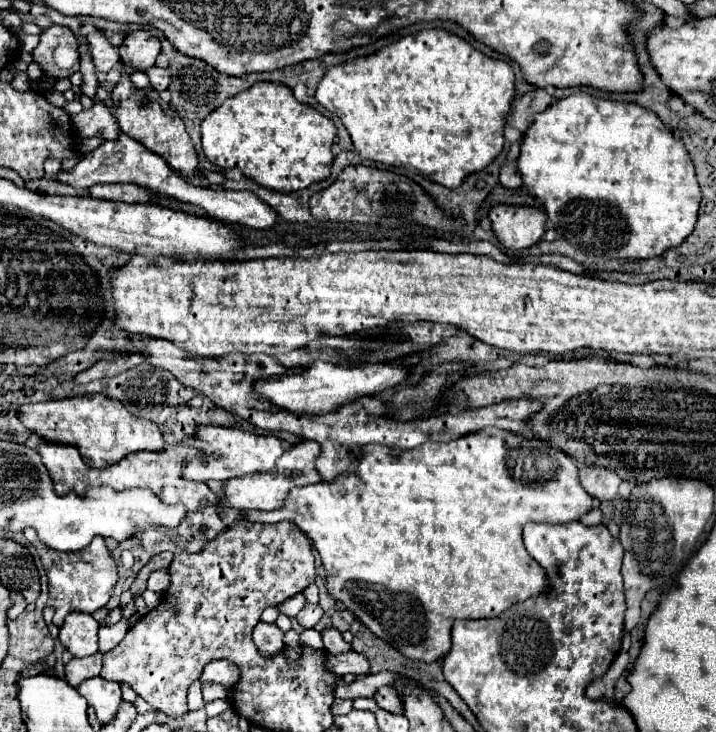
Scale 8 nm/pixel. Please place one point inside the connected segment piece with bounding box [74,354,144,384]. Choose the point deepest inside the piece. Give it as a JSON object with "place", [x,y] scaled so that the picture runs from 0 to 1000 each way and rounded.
{"place":[140,505]}

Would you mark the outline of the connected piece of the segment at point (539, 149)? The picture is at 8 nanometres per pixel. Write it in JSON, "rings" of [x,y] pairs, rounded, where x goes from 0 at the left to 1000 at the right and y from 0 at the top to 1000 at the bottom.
{"rings":[[[816,126],[799,128],[793,134],[785,134],[785,137],[774,139],[771,145],[765,145],[765,150],[749,156],[746,167],[732,180],[729,197],[726,197],[726,213],[721,219],[721,227],[723,227],[723,238],[729,240],[732,257],[737,260],[740,268],[746,268],[746,270],[751,270],[757,276],[768,303],[777,311],[777,320],[782,325],[793,328],[796,333],[802,333],[804,339],[813,339],[818,347],[827,347],[827,350],[838,350],[838,352],[883,352],[883,355],[885,352],[922,350],[933,339],[947,336],[950,331],[955,331],[955,325],[969,314],[969,306],[972,306],[972,298],[975,298],[978,254],[972,249],[972,238],[969,238],[969,227],[966,227],[966,219],[961,213],[961,205],[955,202],[955,197],[950,191],[941,191],[939,180],[925,169],[925,164],[911,150],[902,150],[902,148],[897,148],[891,142],[830,134],[830,131],[816,128]]]}

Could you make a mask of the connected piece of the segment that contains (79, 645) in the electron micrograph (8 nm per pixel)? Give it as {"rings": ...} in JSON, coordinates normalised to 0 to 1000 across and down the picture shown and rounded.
{"rings":[[[101,836],[92,842],[81,874],[103,899],[128,896],[137,888],[137,858],[140,852],[128,842]]]}

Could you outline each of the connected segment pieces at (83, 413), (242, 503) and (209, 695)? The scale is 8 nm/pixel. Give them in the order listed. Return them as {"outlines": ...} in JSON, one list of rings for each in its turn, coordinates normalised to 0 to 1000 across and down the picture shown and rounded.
{"outlines":[[[[117,538],[78,549],[34,552],[25,560],[25,571],[39,587],[50,590],[64,604],[89,604],[106,609],[117,626],[117,634],[126,639],[151,639],[179,620],[196,615],[218,617],[229,612],[229,598],[221,579],[182,566],[170,549],[145,538]]],[[[422,604],[397,617],[385,631],[385,645],[366,645],[341,653],[324,653],[313,664],[313,678],[307,680],[307,691],[324,691],[335,697],[385,697],[397,689],[397,680],[411,664],[430,664],[447,658],[447,648],[441,642],[441,623],[447,609],[441,604]]],[[[285,934],[282,937],[282,948],[285,948],[285,959],[296,959],[302,954],[310,954],[310,951],[318,951],[318,943],[316,937],[304,937],[304,934]]]]}

